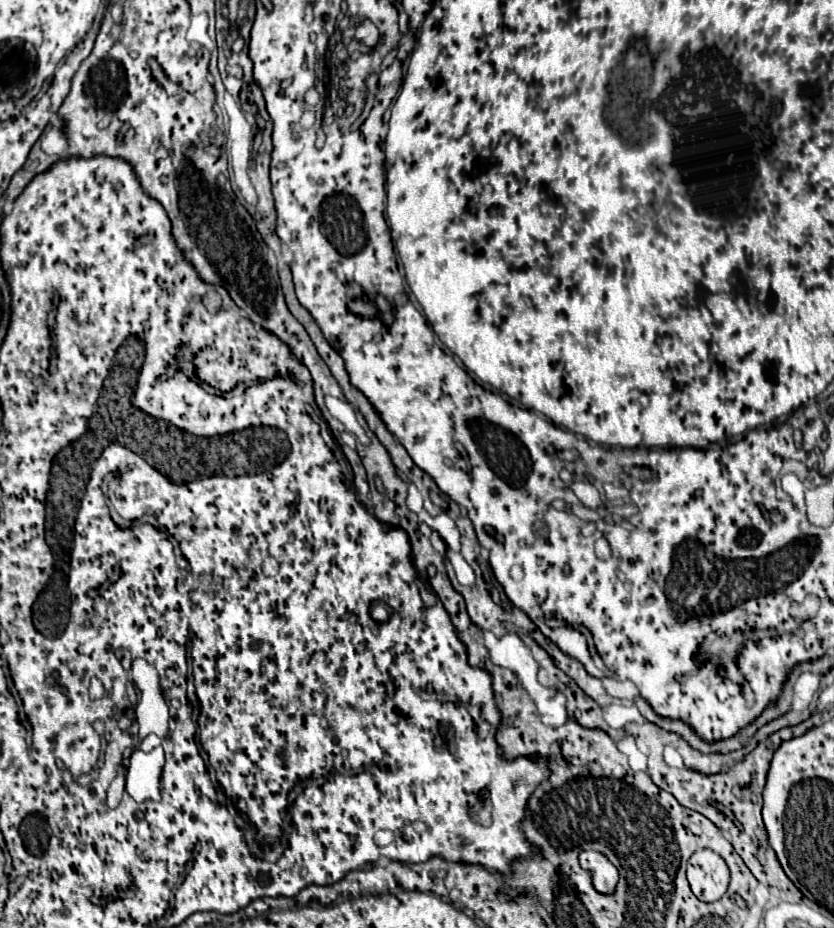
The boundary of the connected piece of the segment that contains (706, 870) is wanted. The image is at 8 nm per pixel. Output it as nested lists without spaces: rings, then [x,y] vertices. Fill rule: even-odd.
[[[696,850],[688,860],[688,882],[692,892],[704,902],[716,902],[728,888],[728,866],[712,850]]]

